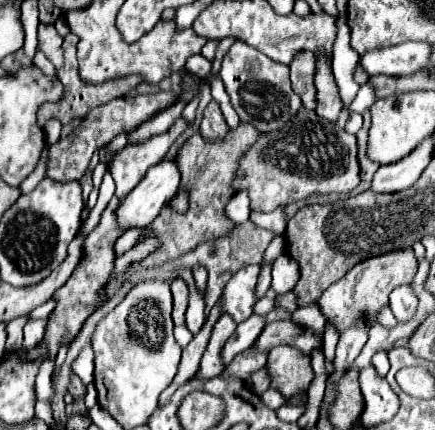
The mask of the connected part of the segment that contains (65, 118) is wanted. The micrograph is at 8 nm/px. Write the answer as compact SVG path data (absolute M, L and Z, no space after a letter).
M70 33L70 35L64 37L64 45L62 45L62 49L64 49L64 67L58 71L58 79L60 79L60 83L64 85L64 95L62 95L62 99L60 99L58 103L46 103L46 105L42 105L42 109L38 109L38 125L40 125L40 127L42 127L50 117L60 119L64 125L70 123L70 121L76 119L76 117L82 119L82 117L86 117L92 109L96 109L96 107L100 107L100 105L104 105L104 103L108 103L108 101L112 101L112 99L116 99L116 97L124 97L132 87L136 87L138 83L142 83L142 77L136 77L136 75L132 75L132 77L122 77L122 79L114 79L114 81L108 81L108 83L102 83L102 85L84 83L84 81L80 79L78 67L76 67L76 43L78 43L78 37L76 37L74 33Z

